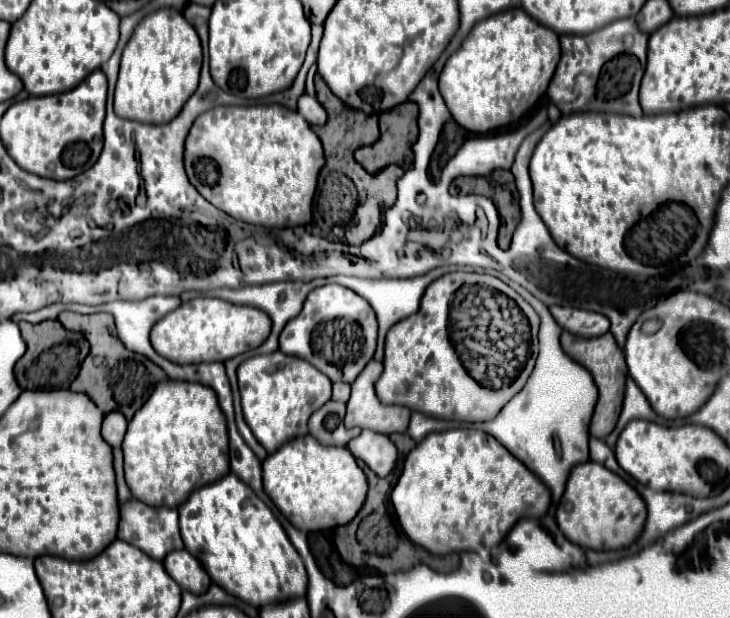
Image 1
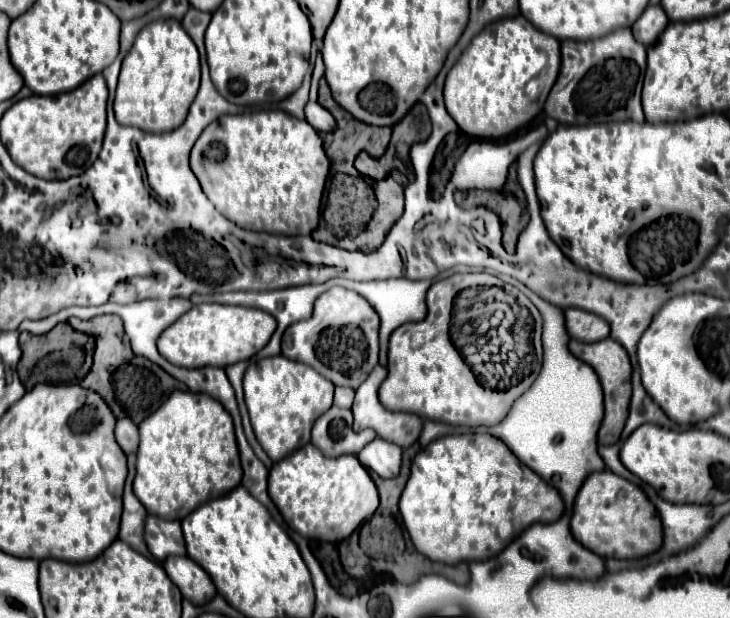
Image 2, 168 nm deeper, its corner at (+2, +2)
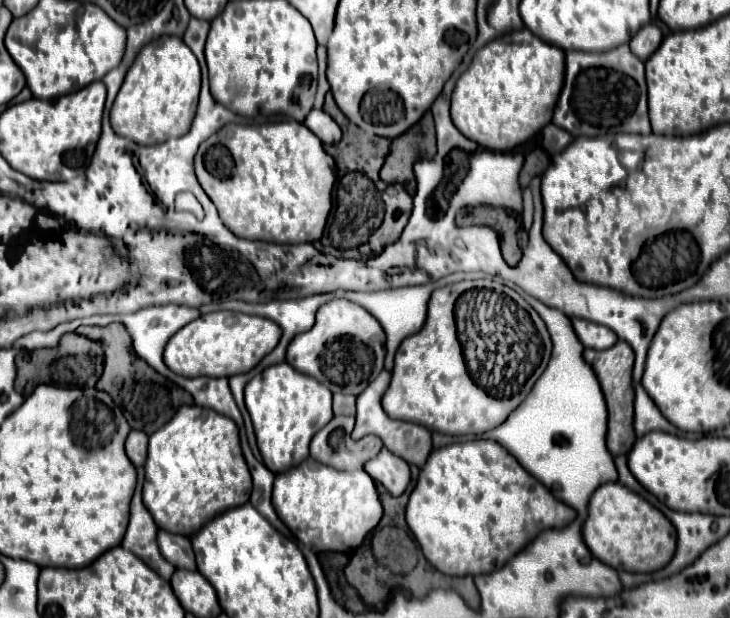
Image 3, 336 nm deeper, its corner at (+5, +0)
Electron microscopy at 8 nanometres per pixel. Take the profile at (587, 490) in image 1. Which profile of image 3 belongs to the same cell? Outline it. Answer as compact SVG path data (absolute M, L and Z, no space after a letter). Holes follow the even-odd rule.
M609 482L595 490L589 500L589 516L583 526L583 538L593 556L615 570L655 572L669 564L677 548L677 532L671 522L639 494L621 482Z

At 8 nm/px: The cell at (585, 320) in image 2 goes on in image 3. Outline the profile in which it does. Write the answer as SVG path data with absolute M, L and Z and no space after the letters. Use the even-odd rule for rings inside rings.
M573 318L573 328L575 334L579 336L579 340L583 342L585 348L593 348L593 350L605 350L609 346L613 346L617 342L617 334L613 334L613 330L589 322L589 320L581 320L581 318Z

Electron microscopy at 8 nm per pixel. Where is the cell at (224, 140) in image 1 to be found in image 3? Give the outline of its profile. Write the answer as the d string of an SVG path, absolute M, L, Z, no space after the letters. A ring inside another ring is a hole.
M275 122L259 126L229 124L199 146L195 172L205 194L213 200L227 228L245 240L263 240L275 244L317 242L323 236L331 212L331 194L337 180L335 160L323 150L319 138L299 122Z

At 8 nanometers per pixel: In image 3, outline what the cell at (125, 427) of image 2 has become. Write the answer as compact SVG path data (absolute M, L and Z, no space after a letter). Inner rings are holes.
M133 430L127 438L127 456L129 460L137 466L137 468L143 468L145 466L145 460L147 460L147 442L149 442L149 436L145 432L139 432L139 430Z

